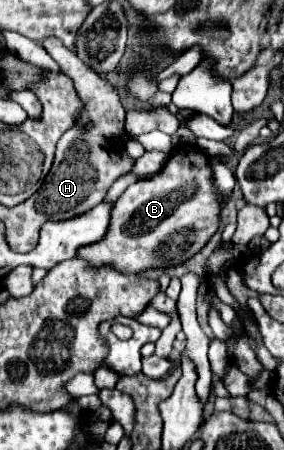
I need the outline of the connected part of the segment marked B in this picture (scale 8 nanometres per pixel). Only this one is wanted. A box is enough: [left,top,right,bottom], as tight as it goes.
[76,145,222,273]

